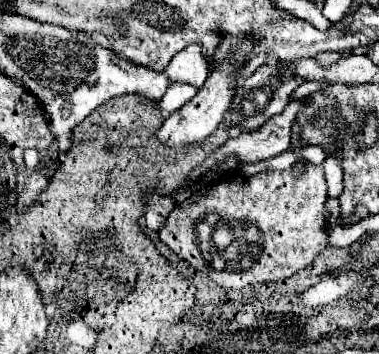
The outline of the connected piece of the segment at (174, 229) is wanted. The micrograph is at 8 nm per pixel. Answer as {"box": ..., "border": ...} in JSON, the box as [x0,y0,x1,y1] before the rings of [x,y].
{"box":[158,162,326,286],"border":[[[306,162],[306,172],[300,178],[296,178],[292,170],[266,170],[254,176],[232,176],[214,186],[200,188],[186,202],[178,204],[158,234],[174,254],[184,258],[194,270],[204,272],[216,284],[226,284],[226,272],[230,272],[230,282],[252,282],[254,286],[278,282],[310,266],[314,256],[326,248],[326,198],[322,164],[314,166]]]}

